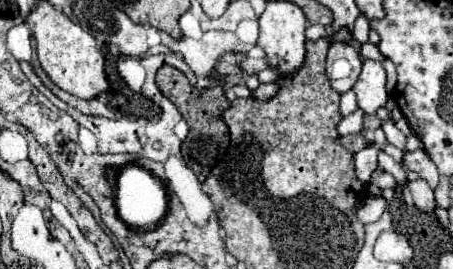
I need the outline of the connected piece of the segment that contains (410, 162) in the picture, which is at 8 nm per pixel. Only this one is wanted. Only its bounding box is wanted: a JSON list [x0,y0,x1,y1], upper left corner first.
[403,149,433,177]

